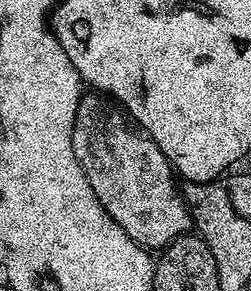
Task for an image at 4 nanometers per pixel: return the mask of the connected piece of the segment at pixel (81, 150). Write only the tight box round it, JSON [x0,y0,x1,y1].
[72,95,193,251]

